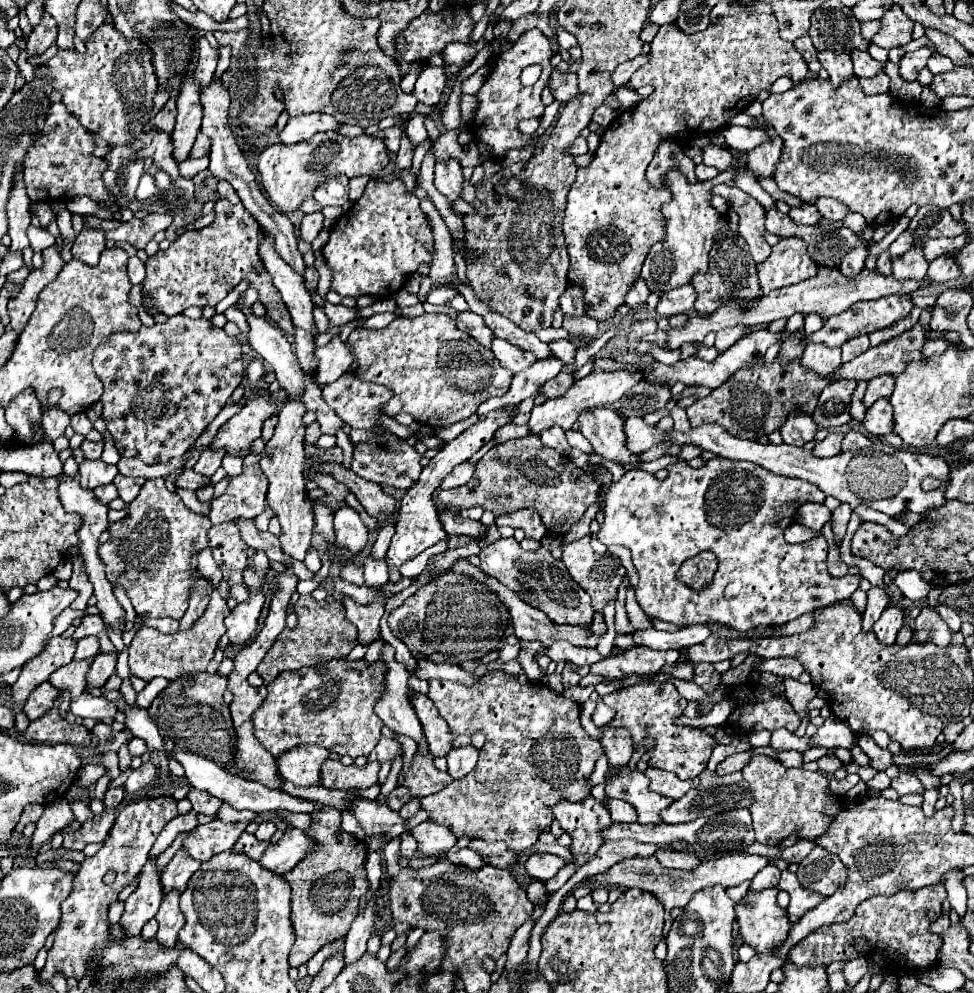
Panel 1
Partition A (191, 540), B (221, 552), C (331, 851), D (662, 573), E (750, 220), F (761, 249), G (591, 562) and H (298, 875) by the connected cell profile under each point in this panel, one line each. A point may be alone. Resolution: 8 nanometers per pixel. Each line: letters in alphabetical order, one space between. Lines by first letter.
A
B
C H
D
E F
G

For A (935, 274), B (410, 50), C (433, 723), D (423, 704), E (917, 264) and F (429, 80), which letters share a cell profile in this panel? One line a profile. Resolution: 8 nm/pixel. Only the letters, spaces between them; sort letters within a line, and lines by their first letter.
A
B
C D
E
F

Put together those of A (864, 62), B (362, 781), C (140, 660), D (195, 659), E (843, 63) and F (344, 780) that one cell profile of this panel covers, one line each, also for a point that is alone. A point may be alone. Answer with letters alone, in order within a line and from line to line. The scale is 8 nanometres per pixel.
A
B F
C D
E

